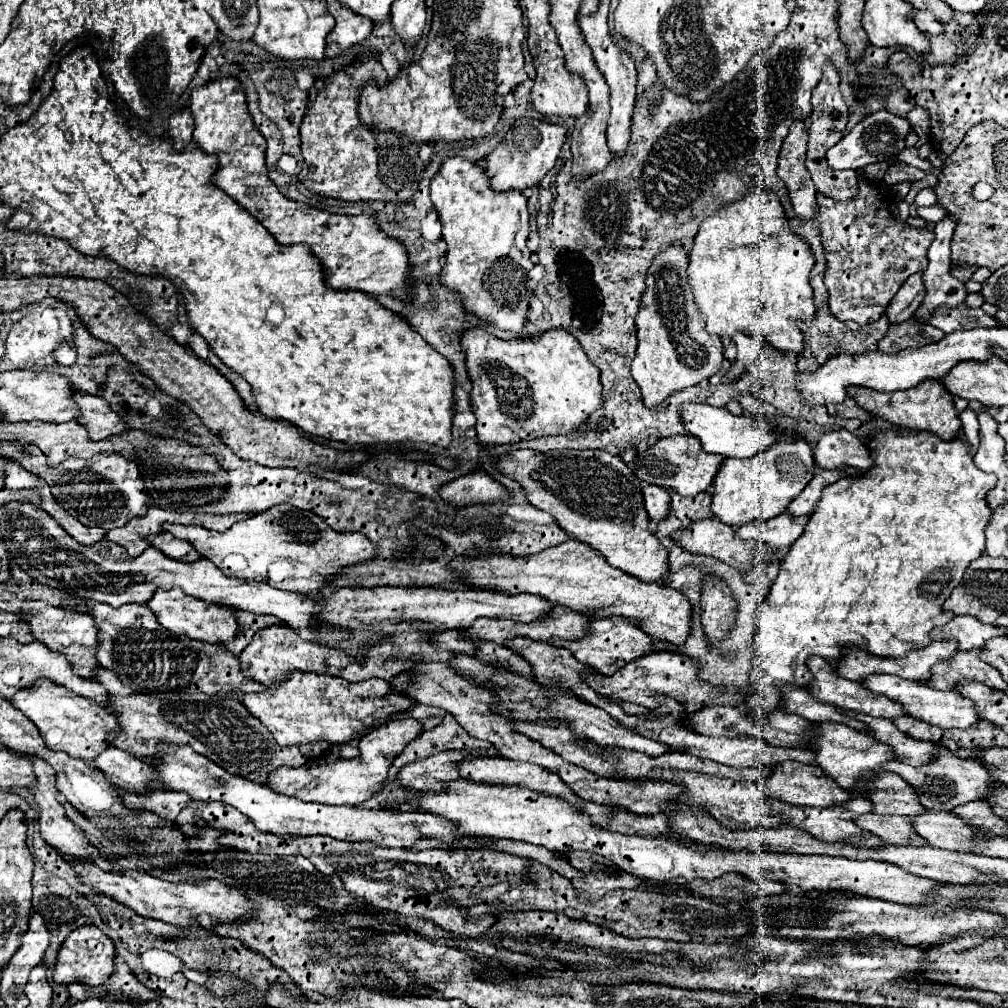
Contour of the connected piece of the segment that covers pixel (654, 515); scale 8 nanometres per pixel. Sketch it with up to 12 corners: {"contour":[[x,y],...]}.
{"contour":[[645,486],[645,510],[653,522],[671,512],[671,496],[661,486]]}

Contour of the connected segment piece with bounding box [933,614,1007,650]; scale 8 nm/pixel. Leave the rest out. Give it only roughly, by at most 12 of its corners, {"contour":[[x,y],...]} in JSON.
{"contour":[[967,614],[933,630],[935,640],[955,638],[961,650],[981,648],[1005,628]]}

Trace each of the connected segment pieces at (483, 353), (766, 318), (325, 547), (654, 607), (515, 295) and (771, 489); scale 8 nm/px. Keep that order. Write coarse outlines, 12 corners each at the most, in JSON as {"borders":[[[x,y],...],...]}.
{"borders":[[[565,330],[463,332],[483,448],[569,434],[603,404]],[[757,190],[701,222],[707,332],[801,356],[815,260]],[[291,504],[225,532],[163,524],[225,576],[307,594],[369,560]],[[567,540],[529,558],[453,560],[477,588],[621,616],[677,646],[691,606]],[[481,166],[431,180],[467,314],[523,334],[529,212]],[[805,440],[727,458],[713,514],[729,524],[785,512],[813,478]]]}

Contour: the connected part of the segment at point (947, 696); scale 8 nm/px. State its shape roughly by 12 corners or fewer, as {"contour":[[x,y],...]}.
{"contour":[[869,676],[871,692],[939,728],[981,722],[969,698],[899,676]]}

